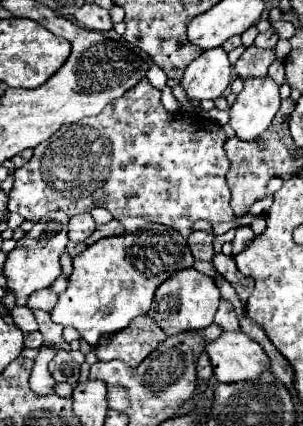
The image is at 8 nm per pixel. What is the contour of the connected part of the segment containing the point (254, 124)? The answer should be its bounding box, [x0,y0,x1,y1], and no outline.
[229,77,281,141]

